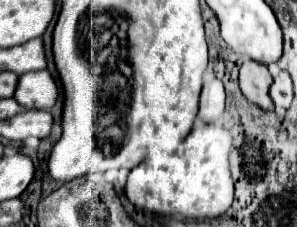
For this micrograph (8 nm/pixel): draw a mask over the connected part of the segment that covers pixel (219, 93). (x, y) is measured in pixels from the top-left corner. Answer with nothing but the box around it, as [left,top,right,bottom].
[198,77,226,123]

